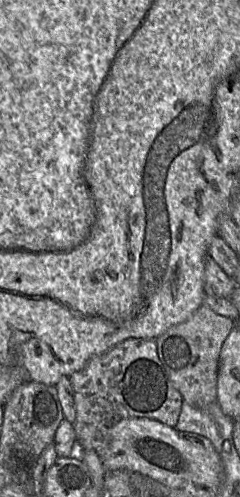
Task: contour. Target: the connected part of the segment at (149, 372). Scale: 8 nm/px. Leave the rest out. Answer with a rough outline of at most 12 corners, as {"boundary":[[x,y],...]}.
{"boundary":[[128,338],[69,376],[74,431],[102,459],[113,427],[175,427],[183,397],[154,339]]}

